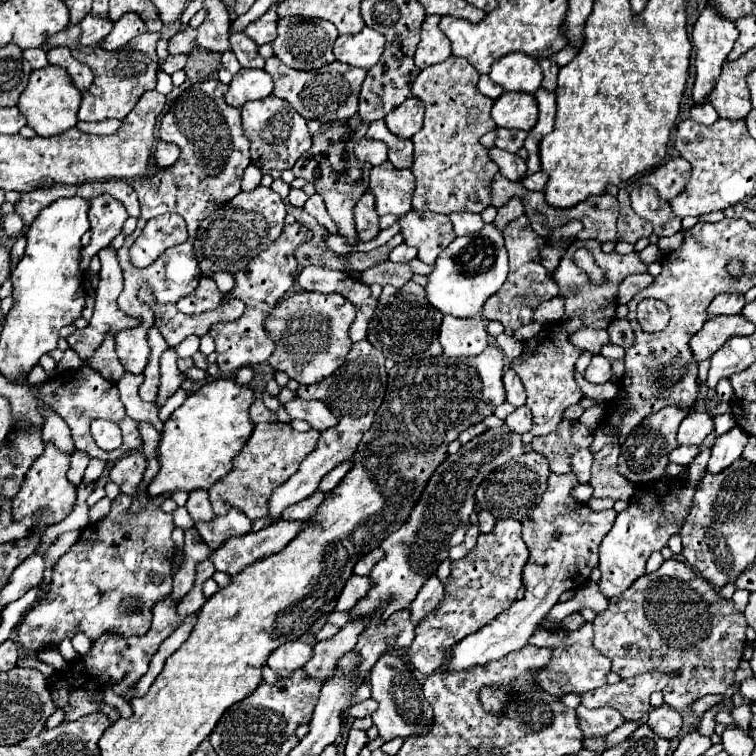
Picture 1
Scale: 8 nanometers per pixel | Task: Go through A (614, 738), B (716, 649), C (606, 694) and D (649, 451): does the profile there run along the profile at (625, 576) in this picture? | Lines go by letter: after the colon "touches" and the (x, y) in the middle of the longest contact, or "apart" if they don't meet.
A: apart
B: touches (629, 587)
C: apart
D: touches (650, 481)

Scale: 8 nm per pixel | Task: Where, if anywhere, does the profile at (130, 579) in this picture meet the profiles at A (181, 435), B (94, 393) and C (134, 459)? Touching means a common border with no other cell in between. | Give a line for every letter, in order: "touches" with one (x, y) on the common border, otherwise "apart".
A: touches (156, 473)
B: touches (139, 435)
C: touches (141, 478)

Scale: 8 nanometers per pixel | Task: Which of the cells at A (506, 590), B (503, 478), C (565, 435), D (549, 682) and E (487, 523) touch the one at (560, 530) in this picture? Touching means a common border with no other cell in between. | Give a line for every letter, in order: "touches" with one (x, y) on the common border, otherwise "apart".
A: touches (476, 630)
B: touches (540, 499)
C: touches (561, 473)
D: touches (531, 635)
E: apart

